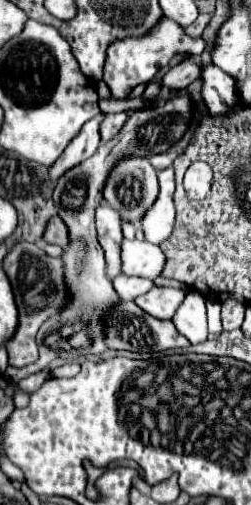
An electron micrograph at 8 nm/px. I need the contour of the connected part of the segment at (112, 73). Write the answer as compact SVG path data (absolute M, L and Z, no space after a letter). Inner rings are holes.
M163 18L157 24L155 32L149 32L147 36L141 36L141 38L117 40L115 44L111 44L111 48L107 48L103 80L109 86L113 98L127 98L135 86L149 82L161 68L167 68L167 64L171 62L175 54L189 52L189 54L199 56L203 50L205 50L205 42L201 38L187 36L181 26L177 26L173 20Z

